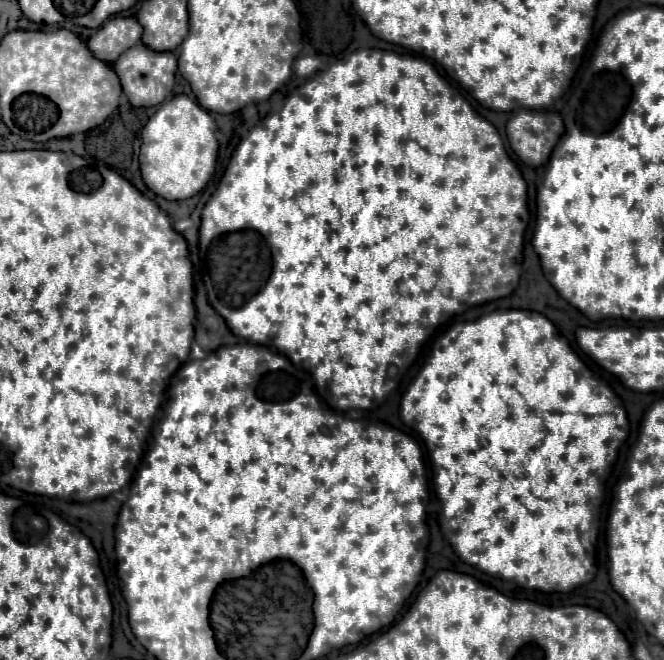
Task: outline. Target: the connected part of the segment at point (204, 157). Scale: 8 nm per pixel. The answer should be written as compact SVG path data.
M175 95L173 99L161 103L141 133L143 145L141 145L141 153L139 153L139 163L141 163L141 175L143 175L145 185L153 193L157 193L165 199L189 199L195 193L199 193L209 183L209 179L215 171L215 161L217 161L217 151L219 151L215 129L217 129L217 125L213 121L213 117L189 95Z

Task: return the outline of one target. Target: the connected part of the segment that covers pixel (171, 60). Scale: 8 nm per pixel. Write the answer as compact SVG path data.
M137 43L135 47L127 49L117 61L115 71L121 79L123 93L129 97L133 107L151 107L165 101L171 81L175 81L177 71L177 55L173 51L153 51L143 43Z

